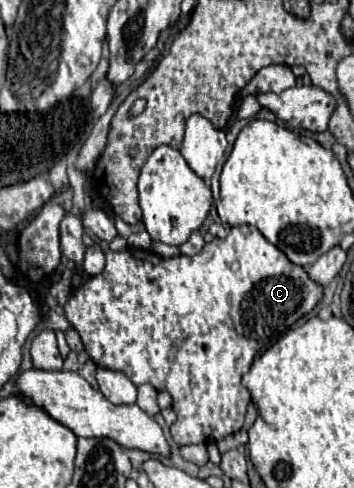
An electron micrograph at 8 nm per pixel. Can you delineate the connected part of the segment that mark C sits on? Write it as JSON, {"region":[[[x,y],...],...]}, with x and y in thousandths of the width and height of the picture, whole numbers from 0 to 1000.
{"region":[[[669,461],[669,465],[653,465],[653,473],[647,473],[647,482],[636,490],[607,486],[596,498],[579,498],[568,518],[556,518],[545,527],[500,523],[500,527],[483,527],[483,531],[460,531],[460,527],[438,523],[432,514],[370,510],[370,506],[353,510],[353,514],[331,514],[331,518],[308,514],[302,518],[302,543],[297,543],[291,559],[257,568],[240,580],[240,588],[223,588],[195,609],[195,617],[184,625],[184,645],[189,645],[195,662],[206,666],[206,674],[229,686],[240,719],[257,727],[257,736],[274,748],[347,760],[381,789],[427,785],[444,801],[472,801],[489,814],[489,842],[500,846],[500,863],[483,871],[483,891],[489,891],[489,904],[506,916],[523,916],[523,912],[540,912],[540,908],[619,904],[619,900],[636,900],[641,891],[669,887],[681,879],[698,830],[709,826],[709,809],[681,789],[686,764],[703,760],[726,719],[737,719],[743,711],[771,707],[833,658],[845,658],[856,645],[884,637],[890,625],[907,617],[907,609],[912,609],[912,588],[873,568],[862,547],[822,539],[811,531],[811,523],[794,510],[782,510],[771,498],[760,498],[732,477],[732,469],[720,469],[715,461]]]}

